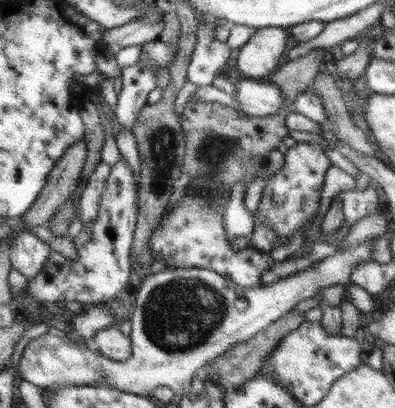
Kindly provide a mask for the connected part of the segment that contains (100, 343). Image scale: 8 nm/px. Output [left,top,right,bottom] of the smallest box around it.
[92,325,132,362]

